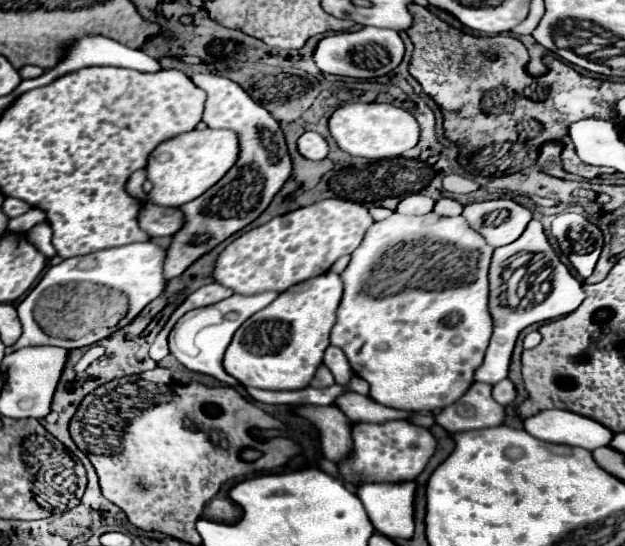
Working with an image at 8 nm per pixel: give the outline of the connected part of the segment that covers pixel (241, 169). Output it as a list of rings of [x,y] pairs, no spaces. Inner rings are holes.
[[[194,74],[192,82],[208,94],[202,120],[208,124],[208,128],[226,128],[236,132],[240,154],[236,164],[228,170],[228,174],[224,174],[220,182],[216,182],[216,186],[212,186],[200,198],[180,206],[180,210],[184,212],[184,226],[172,236],[172,244],[166,250],[166,280],[180,276],[182,270],[186,270],[196,258],[210,252],[228,236],[256,220],[268,208],[270,200],[292,172],[292,160],[288,156],[284,134],[266,108],[256,104],[236,82],[224,76]]]

